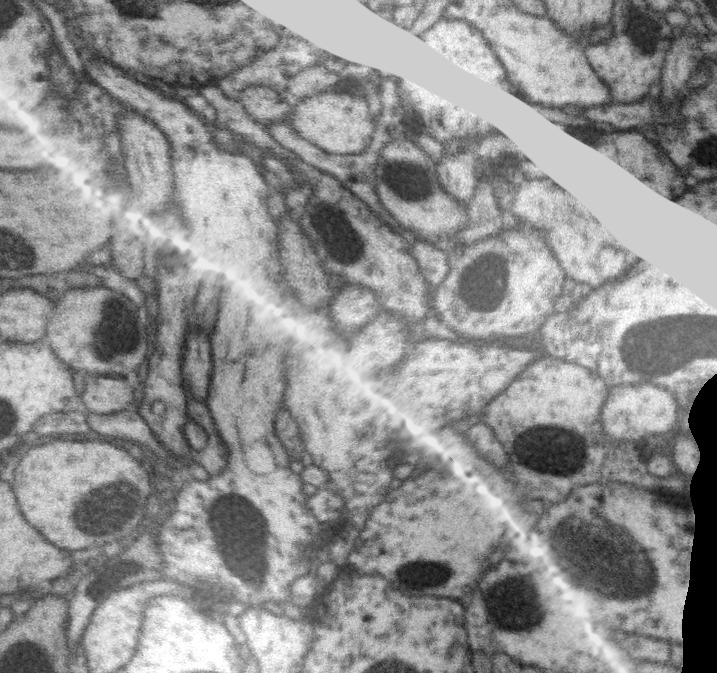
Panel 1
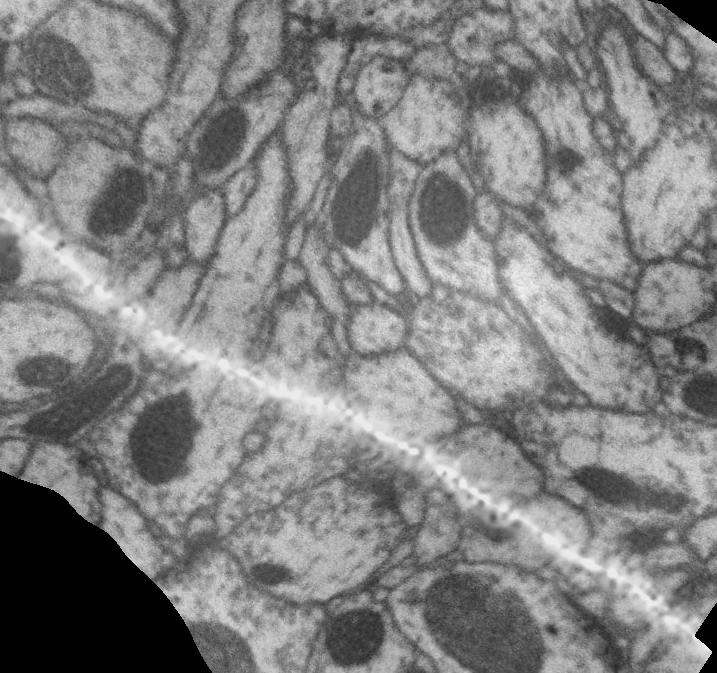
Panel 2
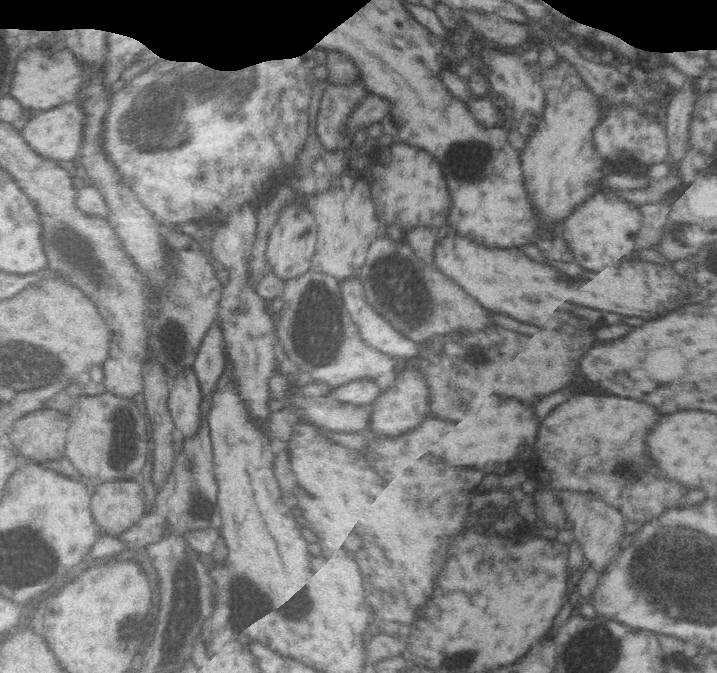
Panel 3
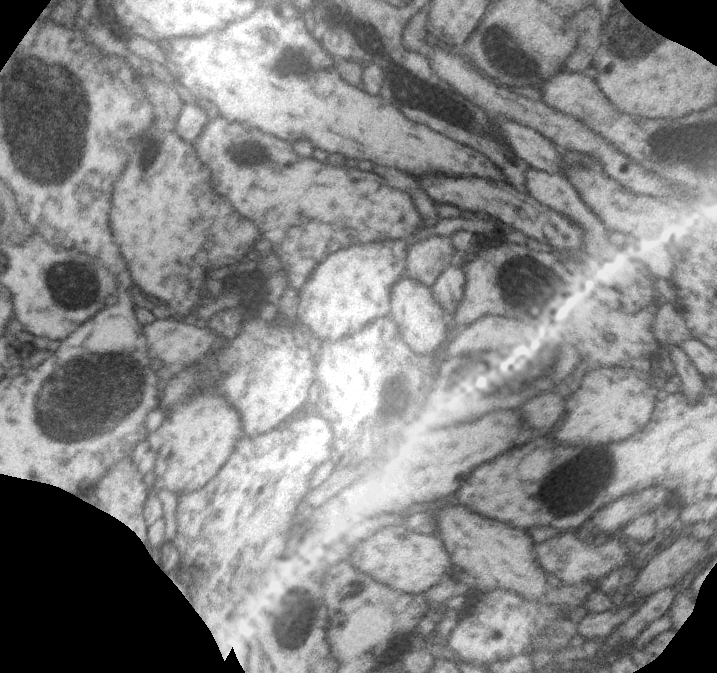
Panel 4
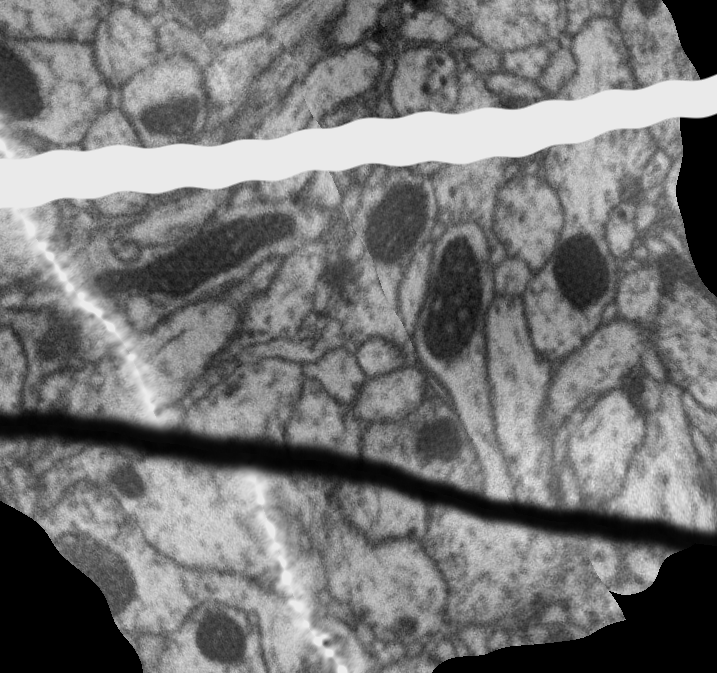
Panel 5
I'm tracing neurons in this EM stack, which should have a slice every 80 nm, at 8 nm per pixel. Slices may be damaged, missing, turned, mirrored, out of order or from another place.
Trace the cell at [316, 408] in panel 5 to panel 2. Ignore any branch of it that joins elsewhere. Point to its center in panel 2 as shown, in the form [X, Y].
[401, 400]

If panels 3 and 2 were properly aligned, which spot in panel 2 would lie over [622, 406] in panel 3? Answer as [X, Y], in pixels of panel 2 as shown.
[515, 460]

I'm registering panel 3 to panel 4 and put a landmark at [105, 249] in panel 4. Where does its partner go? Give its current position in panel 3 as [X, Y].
[540, 653]

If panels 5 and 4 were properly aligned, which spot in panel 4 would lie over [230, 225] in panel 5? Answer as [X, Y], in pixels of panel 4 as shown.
[483, 117]

